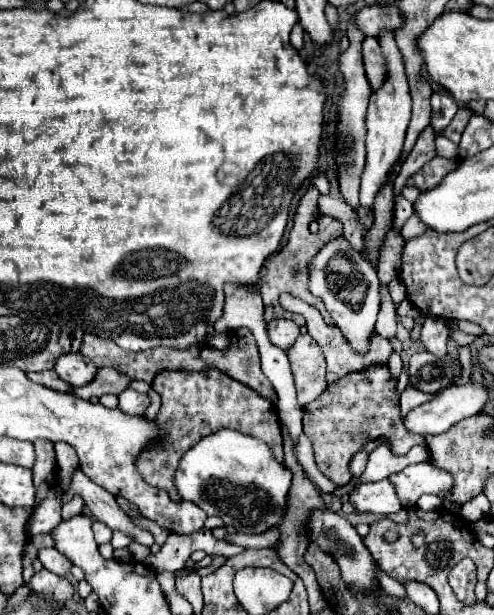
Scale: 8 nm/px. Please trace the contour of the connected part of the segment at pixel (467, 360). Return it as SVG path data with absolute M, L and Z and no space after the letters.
M468 345L459 347L459 358L463 367L461 379L463 382L468 382L470 380L471 369L473 366L473 358Z

